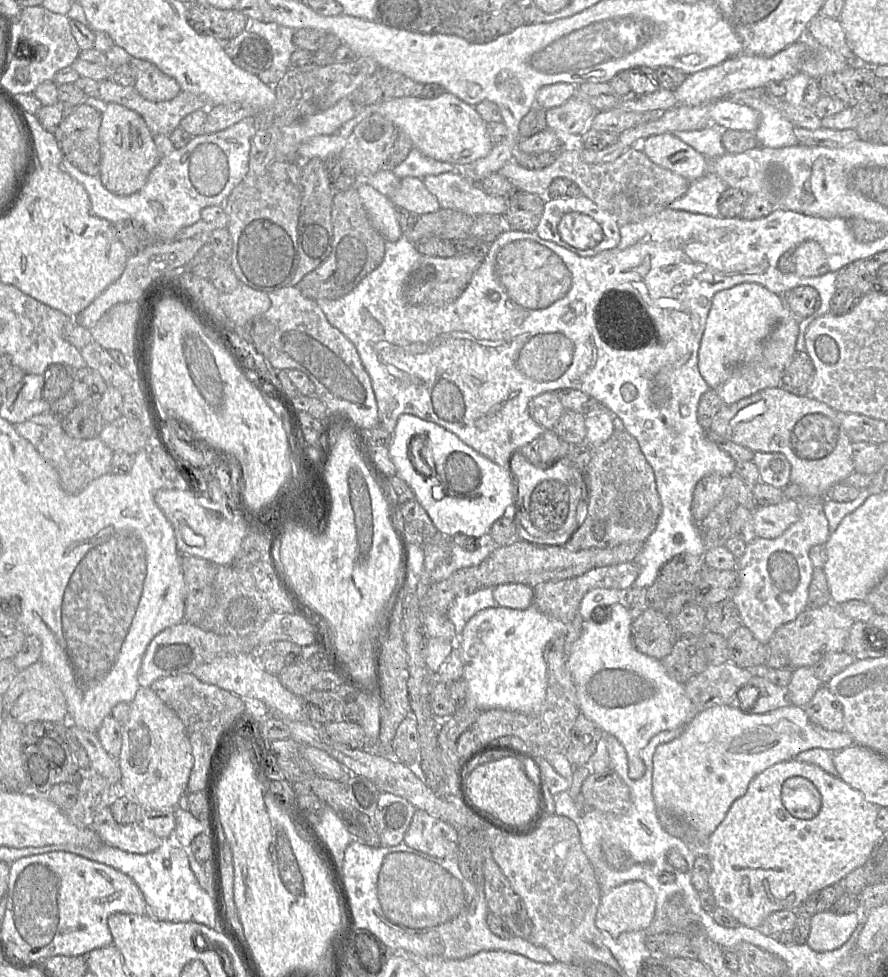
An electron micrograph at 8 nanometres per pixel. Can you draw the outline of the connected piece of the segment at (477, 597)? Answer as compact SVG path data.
M493 588L479 589L463 597L457 597L447 611L447 617L452 622L458 637L461 635L469 619L482 609L498 607L493 598Z

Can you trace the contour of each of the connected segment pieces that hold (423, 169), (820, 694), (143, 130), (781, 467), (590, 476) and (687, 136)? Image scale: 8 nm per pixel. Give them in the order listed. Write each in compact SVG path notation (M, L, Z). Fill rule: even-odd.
M413 147L407 158L391 171L399 179L408 176L422 179L427 175L438 175L455 170L457 170L457 168L453 164L427 157L417 148Z
M826 685L818 689L812 700L804 706L809 718L829 731L844 731L844 716L841 703Z
M108 103L102 113L99 142L99 177L103 186L117 196L129 196L141 190L161 159L144 119L135 111L116 103Z
M754 452L754 464L759 470L759 481L784 489L790 483L791 466L787 458L777 452Z
M614 429L610 438L598 446L592 446L590 463L583 476L583 489L587 499L586 519L572 538L569 547L573 550L605 549L630 542L645 542L654 531L662 512L662 503L657 491L654 471L642 453L637 440L626 430Z
M710 125L702 130L677 131L673 134L705 157L716 158L726 153L722 144L722 134L725 130L730 129Z

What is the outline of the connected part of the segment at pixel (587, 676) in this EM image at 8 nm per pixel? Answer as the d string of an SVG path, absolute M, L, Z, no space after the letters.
M622 603L596 607L592 619L583 621L580 637L573 644L566 662L576 690L579 710L597 724L605 734L615 736L624 746L628 757L629 777L637 780L645 773L641 750L661 731L685 727L697 711L686 694L685 684L673 679L660 660L639 652L632 643L632 618Z

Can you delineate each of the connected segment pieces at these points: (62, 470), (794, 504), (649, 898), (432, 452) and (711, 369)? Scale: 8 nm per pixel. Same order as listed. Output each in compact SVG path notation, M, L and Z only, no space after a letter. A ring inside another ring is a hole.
M44 412L32 418L13 424L20 436L28 440L39 454L58 472L62 489L68 494L81 492L91 481L111 472L114 450L98 436L78 439L69 436L63 429L61 419L51 412Z
M796 500L757 507L753 512L754 530L757 538L775 539L800 519L800 505Z
M642 881L628 882L602 894L595 925L612 935L644 930L651 924L655 909L653 889Z
M411 414L400 415L388 450L396 468L396 475L410 486L415 499L444 536L465 534L479 538L489 533L492 524L504 516L508 507L515 505L515 483L510 469L492 462L436 423Z
M741 283L713 296L698 351L698 369L710 389L717 389L732 367L760 355L765 340L784 317L785 308L782 296L758 283Z

